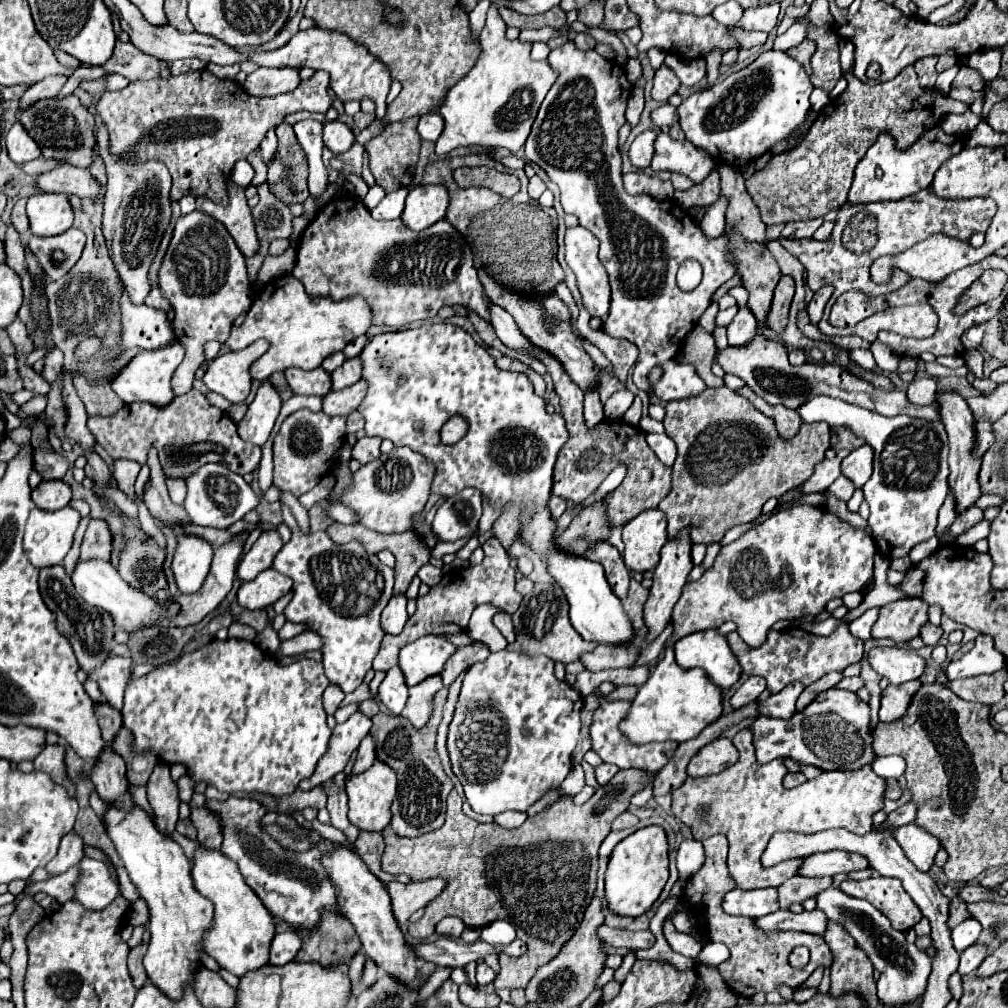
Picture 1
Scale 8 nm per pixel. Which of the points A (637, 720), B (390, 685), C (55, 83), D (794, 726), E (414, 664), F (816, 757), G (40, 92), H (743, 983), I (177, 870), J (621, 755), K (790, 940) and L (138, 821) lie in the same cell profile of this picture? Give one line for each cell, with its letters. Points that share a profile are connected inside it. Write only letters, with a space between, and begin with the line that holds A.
A
B
C G
D F
E
H K
I L
J

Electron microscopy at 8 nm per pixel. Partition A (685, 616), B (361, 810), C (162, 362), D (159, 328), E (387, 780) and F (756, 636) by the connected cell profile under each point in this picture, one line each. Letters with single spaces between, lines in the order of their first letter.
A F
B E
C
D

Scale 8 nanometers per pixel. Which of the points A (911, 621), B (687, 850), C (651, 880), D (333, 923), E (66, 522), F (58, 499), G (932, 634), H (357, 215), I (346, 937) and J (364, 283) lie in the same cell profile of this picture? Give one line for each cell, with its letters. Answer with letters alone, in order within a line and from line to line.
A
B
C
D I
E
F
G
H J

